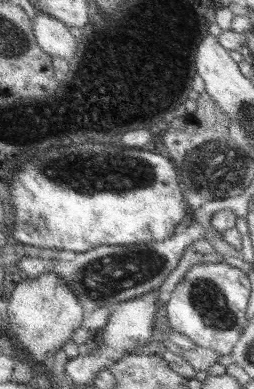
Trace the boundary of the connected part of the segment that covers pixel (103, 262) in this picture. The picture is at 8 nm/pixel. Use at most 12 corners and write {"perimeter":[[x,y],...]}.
{"perimeter":[[179,223],[167,240],[25,258],[54,272],[88,314],[153,291],[207,230]]}

